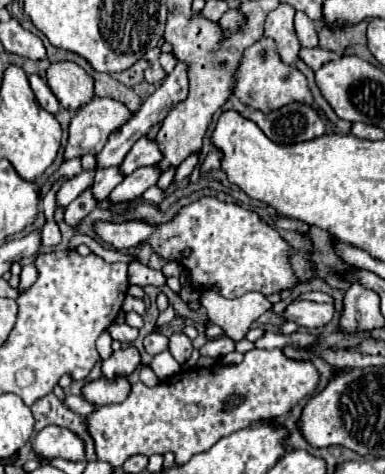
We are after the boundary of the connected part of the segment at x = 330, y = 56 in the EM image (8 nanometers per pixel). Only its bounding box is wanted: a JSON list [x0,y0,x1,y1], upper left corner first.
[299,48,341,70]

